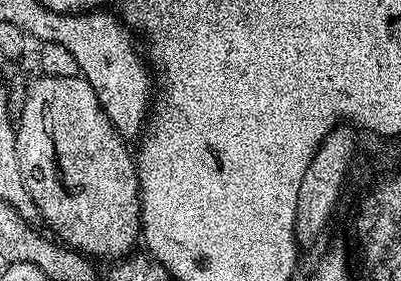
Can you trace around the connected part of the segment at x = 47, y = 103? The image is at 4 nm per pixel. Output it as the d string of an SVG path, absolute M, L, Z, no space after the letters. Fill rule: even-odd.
M39 77L35 86L29 87L24 108L16 118L16 156L20 156L20 176L24 176L24 188L32 196L36 204L41 221L46 221L54 231L53 237L59 243L65 244L69 249L76 250L80 254L89 256L91 259L110 258L117 260L127 257L135 249L134 245L140 242L140 227L142 224L142 196L138 189L138 168L135 155L129 150L127 139L119 134L116 127L110 123L96 92L92 92L92 84L84 77L77 78L48 78Z

